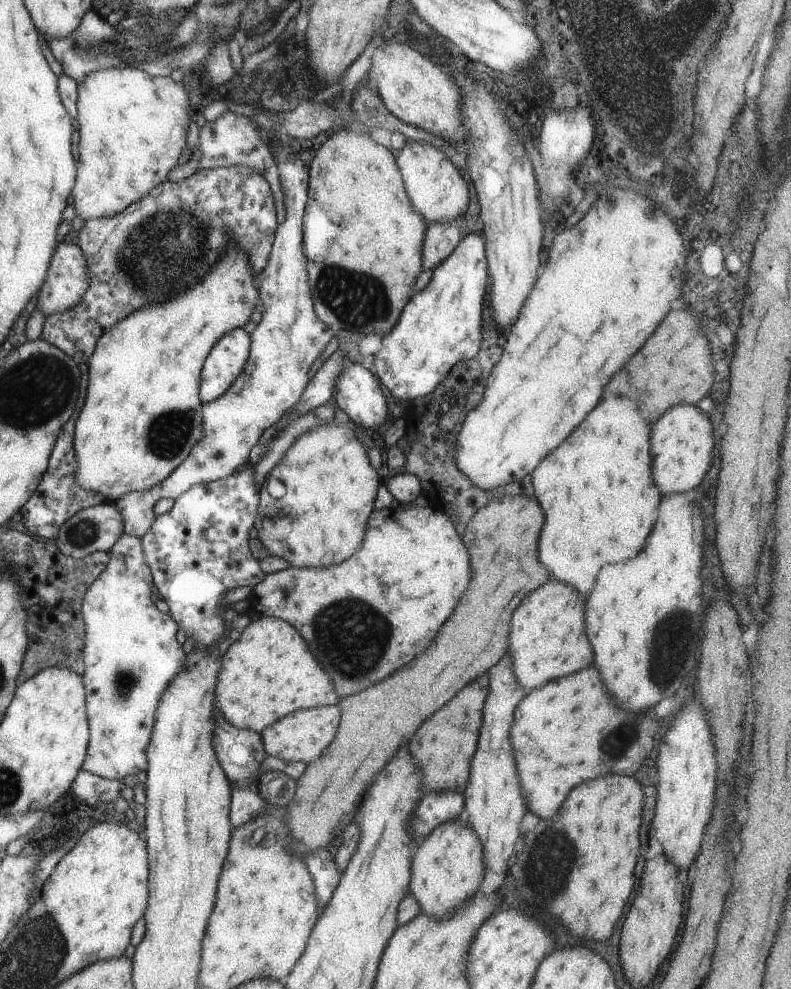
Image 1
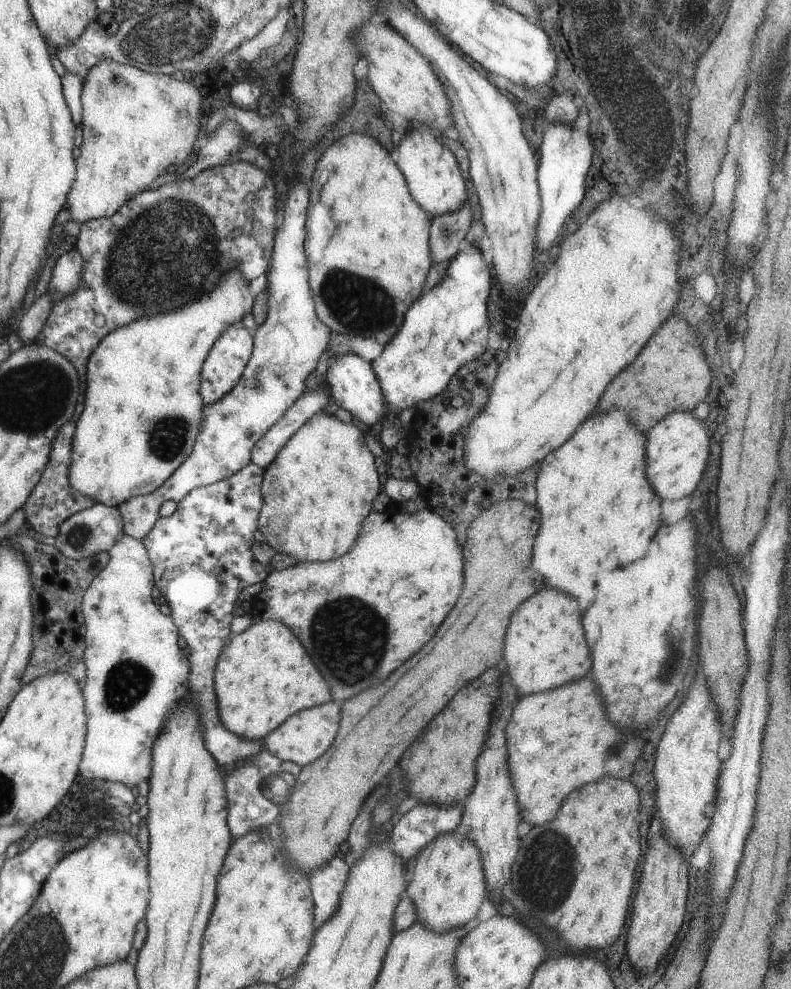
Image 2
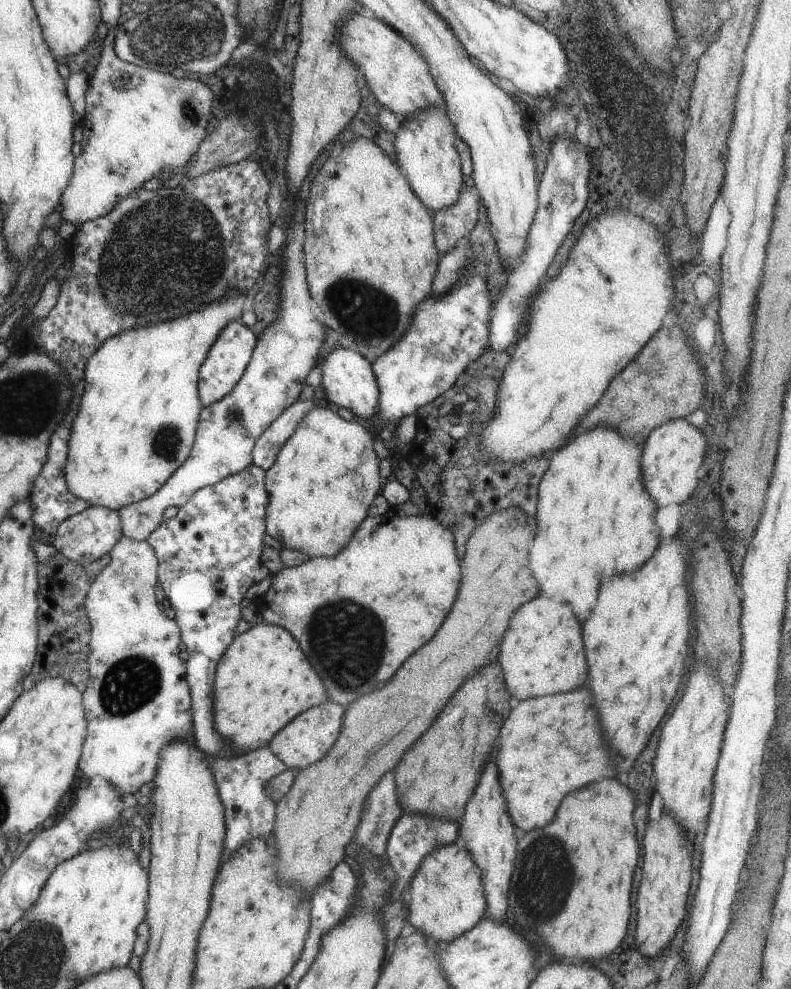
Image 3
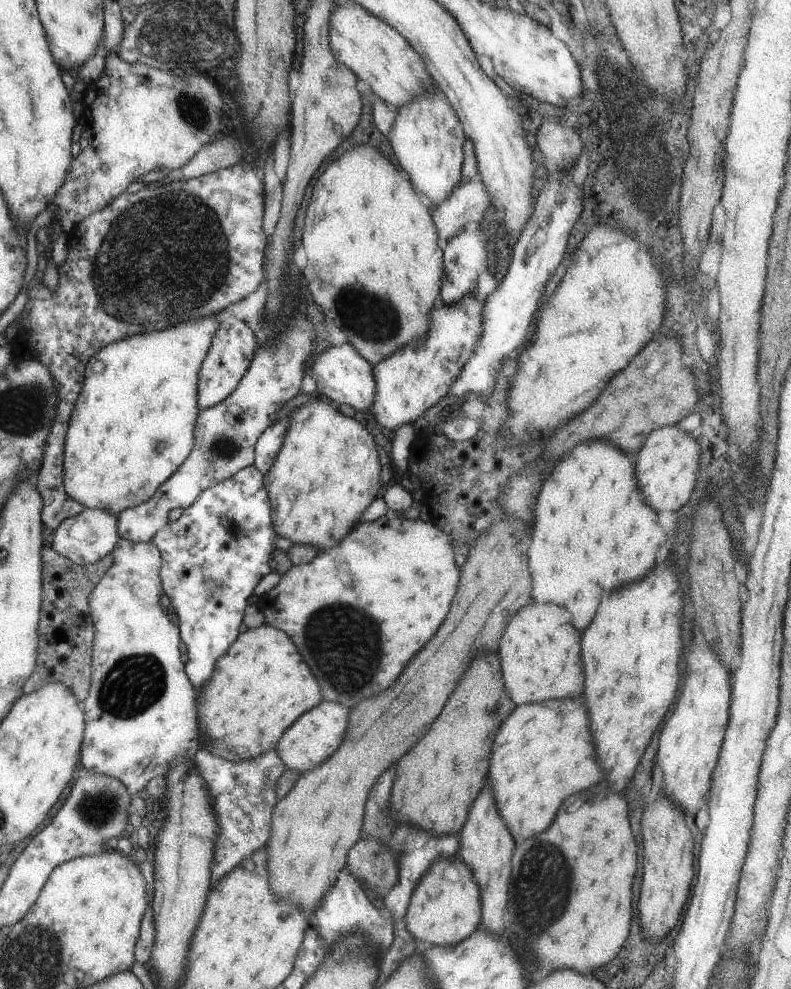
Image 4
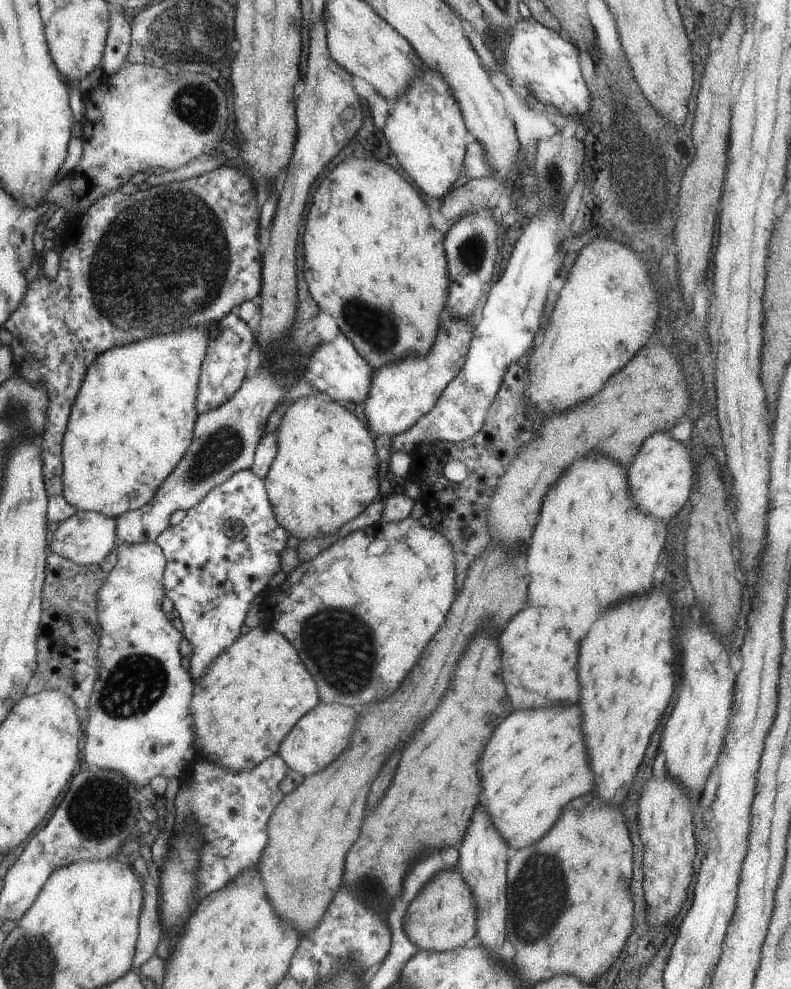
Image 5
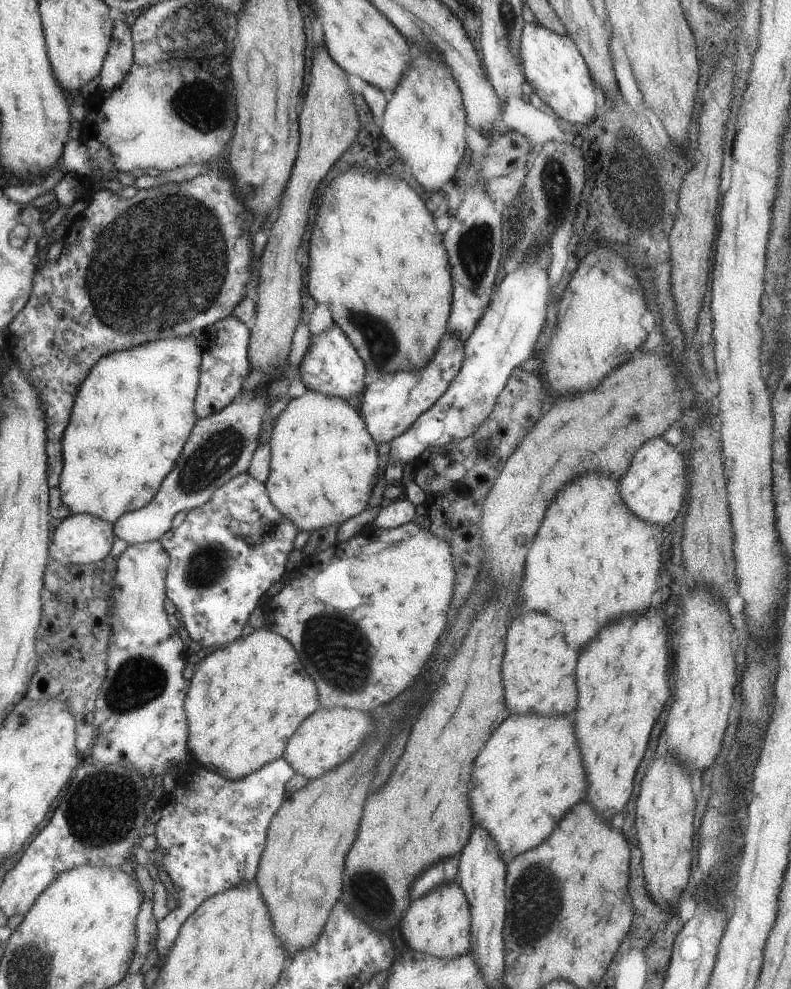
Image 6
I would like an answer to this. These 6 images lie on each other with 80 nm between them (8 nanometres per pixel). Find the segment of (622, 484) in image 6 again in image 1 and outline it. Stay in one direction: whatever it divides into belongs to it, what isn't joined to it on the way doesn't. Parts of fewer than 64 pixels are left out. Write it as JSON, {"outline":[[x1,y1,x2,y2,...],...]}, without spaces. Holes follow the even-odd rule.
{"outline":[[677,404,665,410,663,416,651,426,649,436,650,456,652,460,651,472,655,486,661,494,667,492,685,492,697,486,707,472,713,452,713,434,709,418,699,412,691,404]]}

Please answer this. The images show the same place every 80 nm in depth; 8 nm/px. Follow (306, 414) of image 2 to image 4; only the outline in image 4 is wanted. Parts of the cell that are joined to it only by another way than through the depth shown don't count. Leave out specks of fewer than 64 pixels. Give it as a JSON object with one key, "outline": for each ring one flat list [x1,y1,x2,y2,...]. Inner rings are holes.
{"outline":[[287,417,273,421,255,441,254,465,263,474,273,464,277,451,281,448,288,422]]}

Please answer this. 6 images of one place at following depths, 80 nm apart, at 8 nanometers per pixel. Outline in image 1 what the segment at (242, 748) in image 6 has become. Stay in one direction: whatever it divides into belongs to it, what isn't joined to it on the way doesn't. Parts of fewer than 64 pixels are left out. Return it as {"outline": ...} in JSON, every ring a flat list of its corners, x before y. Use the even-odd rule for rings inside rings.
{"outline":[[263,617,253,620,241,633,229,636,222,651,213,696,219,704,221,715,235,728,243,728,259,735,261,730,265,730,279,718,297,710,337,705,333,684,309,653,305,640,297,630,293,630,293,626,279,618]]}

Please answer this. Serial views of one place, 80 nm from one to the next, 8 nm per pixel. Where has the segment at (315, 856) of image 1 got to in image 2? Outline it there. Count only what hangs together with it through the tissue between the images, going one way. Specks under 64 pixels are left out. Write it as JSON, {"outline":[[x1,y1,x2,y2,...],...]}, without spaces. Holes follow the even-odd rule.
{"outline":[[333,858,321,868,309,872,315,928,321,926,321,922,325,922,325,918,329,918,329,914,333,914,333,910,337,908,337,894,341,892,347,874,349,874,349,866,345,866,343,860,339,858]]}

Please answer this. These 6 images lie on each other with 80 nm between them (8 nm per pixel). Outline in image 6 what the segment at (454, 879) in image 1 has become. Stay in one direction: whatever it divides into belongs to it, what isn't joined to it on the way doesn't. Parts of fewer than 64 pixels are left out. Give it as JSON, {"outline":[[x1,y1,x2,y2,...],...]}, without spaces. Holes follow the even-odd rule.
{"outline":[[453,880,435,886,419,900,413,899,400,918,396,932,407,948,437,958,454,957,469,950,470,912,469,903,461,887]]}

